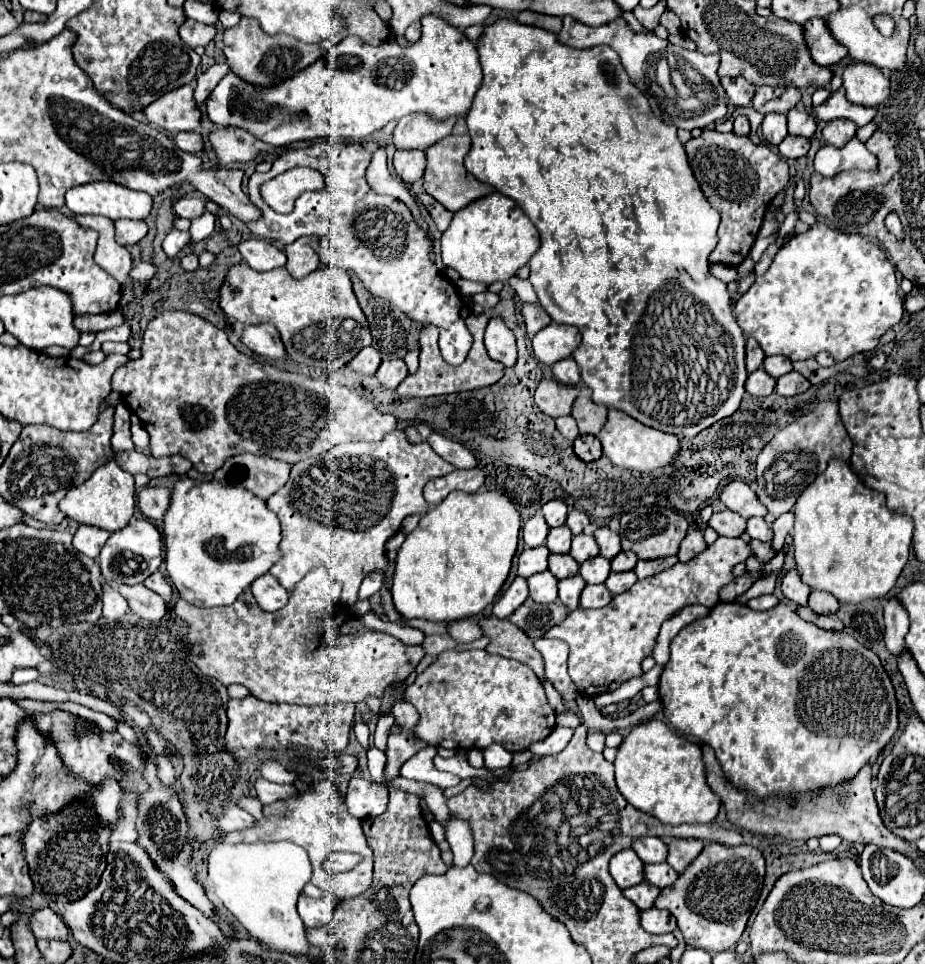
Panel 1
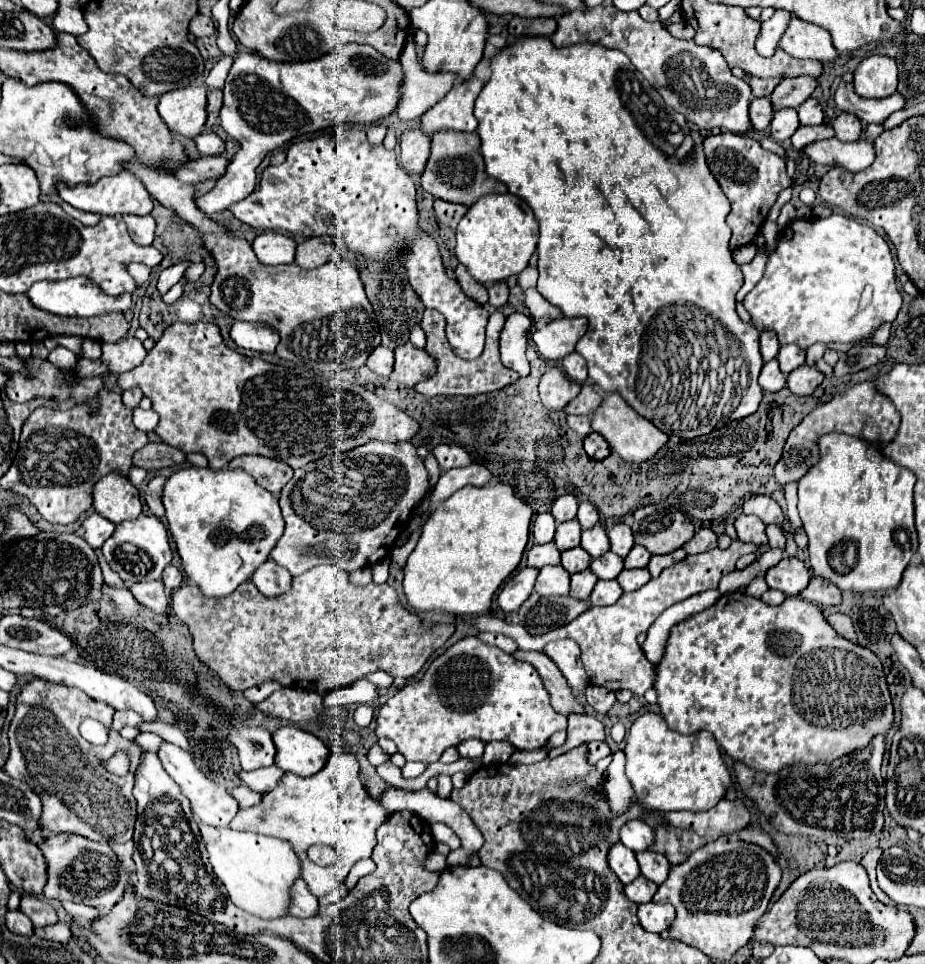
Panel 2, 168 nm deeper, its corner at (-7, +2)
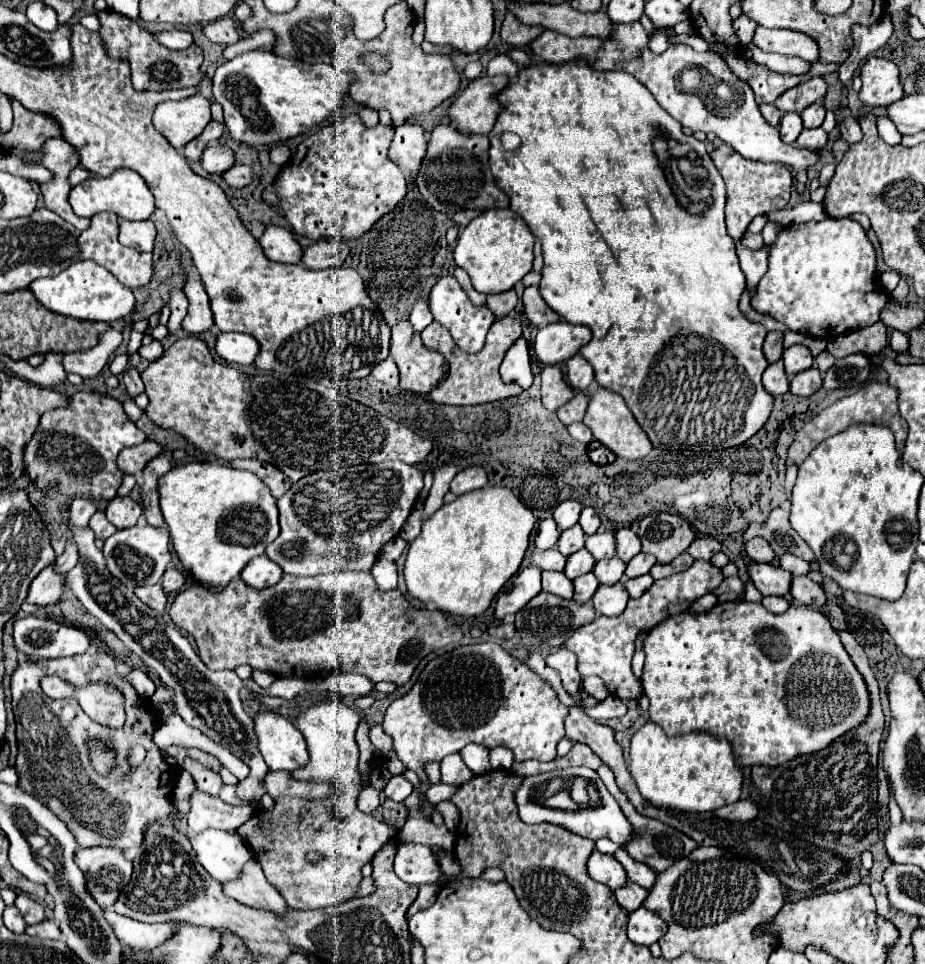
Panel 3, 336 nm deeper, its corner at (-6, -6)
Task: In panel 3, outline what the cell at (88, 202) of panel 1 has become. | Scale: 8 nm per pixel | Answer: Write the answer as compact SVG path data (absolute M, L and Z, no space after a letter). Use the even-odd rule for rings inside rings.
M120 168L112 176L88 178L86 182L74 186L70 190L70 206L78 216L84 218L92 218L98 212L114 212L124 220L146 220L154 212L154 196L142 176L138 176L134 170Z

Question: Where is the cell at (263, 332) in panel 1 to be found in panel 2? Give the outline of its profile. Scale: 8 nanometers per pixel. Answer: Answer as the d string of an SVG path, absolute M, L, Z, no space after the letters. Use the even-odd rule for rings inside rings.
M233 322L229 336L239 348L267 354L273 354L279 344L279 334L273 328L261 326L257 322Z

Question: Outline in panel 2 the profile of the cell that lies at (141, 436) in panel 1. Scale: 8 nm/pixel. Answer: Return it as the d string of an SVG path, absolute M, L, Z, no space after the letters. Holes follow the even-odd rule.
M135 408L133 410L133 424L143 430L143 432L151 432L157 426L157 414L151 410L143 410L143 408Z

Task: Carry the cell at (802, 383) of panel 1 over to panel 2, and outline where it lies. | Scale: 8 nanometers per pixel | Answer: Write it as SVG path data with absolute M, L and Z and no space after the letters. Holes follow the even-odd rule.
M803 364L799 368L795 368L789 376L787 376L787 388L797 394L797 396L809 396L815 392L815 388L823 382L823 374L809 364Z

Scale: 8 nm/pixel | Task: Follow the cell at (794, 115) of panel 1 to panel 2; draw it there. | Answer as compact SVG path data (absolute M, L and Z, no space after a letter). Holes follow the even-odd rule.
M809 98L801 104L801 108L797 110L799 112L799 120L801 124L805 126L815 126L815 124L823 124L823 110L819 106L819 102L815 98Z

